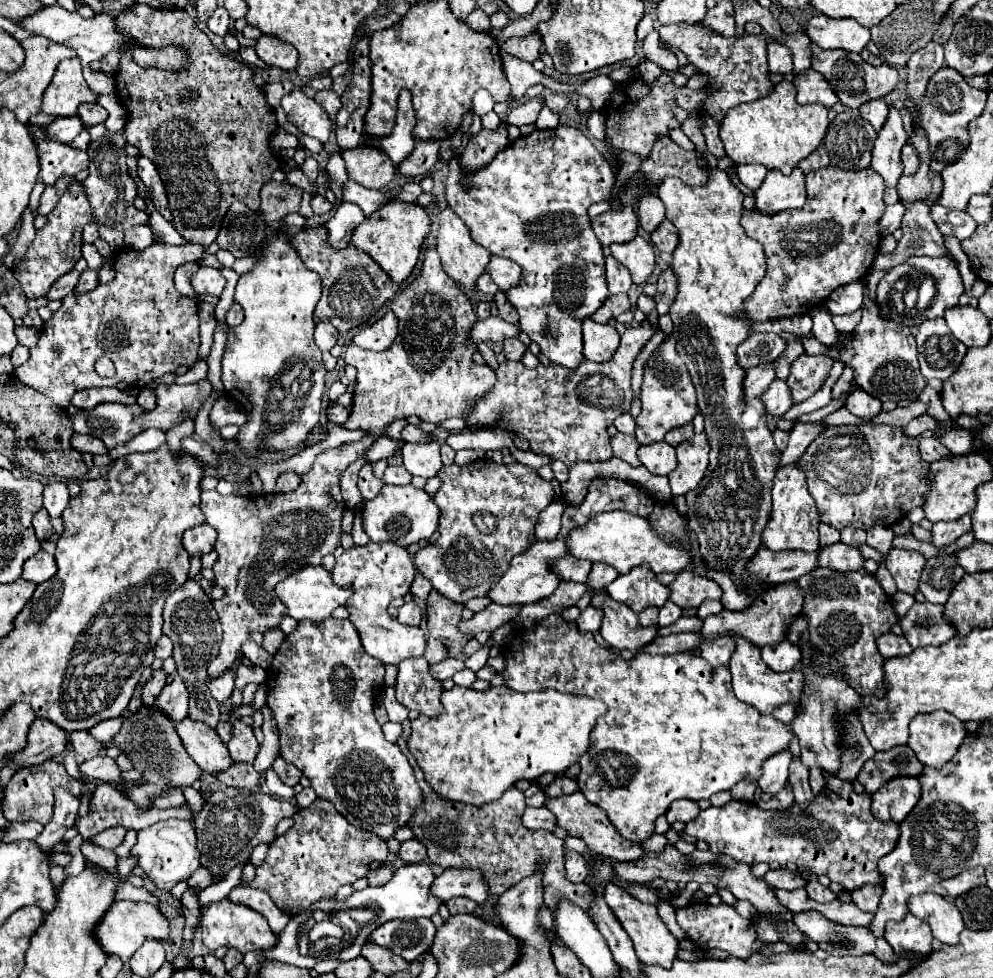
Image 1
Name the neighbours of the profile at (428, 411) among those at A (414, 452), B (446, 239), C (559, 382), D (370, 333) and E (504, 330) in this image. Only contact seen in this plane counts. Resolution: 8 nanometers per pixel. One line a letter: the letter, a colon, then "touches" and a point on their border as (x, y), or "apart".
A: apart
B: touches (445, 270)
C: touches (483, 395)
D: touches (389, 345)
E: touches (467, 335)

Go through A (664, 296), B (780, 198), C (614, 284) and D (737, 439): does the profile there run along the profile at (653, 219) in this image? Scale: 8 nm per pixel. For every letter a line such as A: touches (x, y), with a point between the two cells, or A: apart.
A: apart
B: apart
C: apart
D: touches (663, 204)

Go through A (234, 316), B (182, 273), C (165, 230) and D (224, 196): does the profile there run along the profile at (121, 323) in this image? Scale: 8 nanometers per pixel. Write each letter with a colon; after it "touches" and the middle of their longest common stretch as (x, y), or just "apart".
A: apart
B: touches (174, 282)
C: touches (175, 244)
D: touches (196, 243)

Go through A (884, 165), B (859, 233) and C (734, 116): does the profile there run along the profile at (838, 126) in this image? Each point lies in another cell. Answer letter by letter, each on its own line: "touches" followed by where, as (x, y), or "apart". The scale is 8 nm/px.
A: touches (872, 148)
B: touches (848, 169)
C: touches (827, 129)

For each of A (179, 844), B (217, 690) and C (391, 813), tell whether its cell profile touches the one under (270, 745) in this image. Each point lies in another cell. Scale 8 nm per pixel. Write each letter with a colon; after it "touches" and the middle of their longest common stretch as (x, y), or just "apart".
A: apart
B: apart
C: touches (275, 726)

